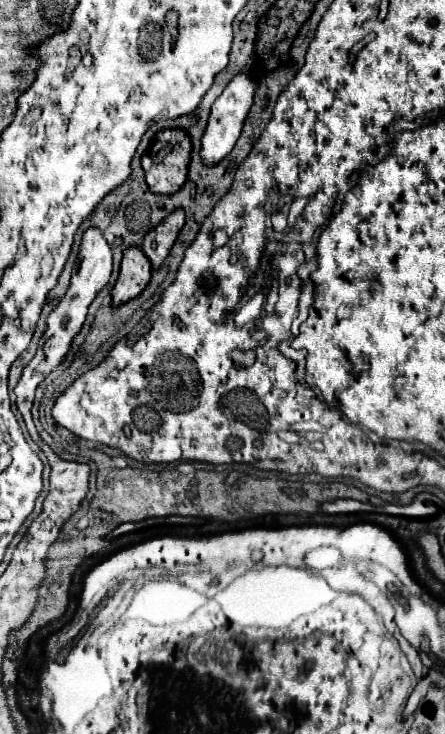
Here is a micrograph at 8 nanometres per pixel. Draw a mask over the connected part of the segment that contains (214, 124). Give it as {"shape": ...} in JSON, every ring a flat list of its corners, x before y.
{"shape":[[252,67,244,69,240,75,236,75,228,87,222,91,222,95,214,101,212,105,212,113,210,113,210,119,208,119,208,125,206,125,206,131,202,135,202,147,200,147,200,159,206,167,214,167,218,165,234,147,234,143,238,141,240,137,240,131,242,131,242,125,244,125,244,119,252,107,252,97,254,97,254,91,258,89,256,83,252,83,252,79,248,79,248,71]]}

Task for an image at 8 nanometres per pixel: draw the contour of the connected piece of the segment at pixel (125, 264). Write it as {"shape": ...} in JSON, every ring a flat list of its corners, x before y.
{"shape":[[138,247,128,249,122,259,118,281,112,289,112,307,118,307,118,305,138,297,144,291,144,287,148,285,150,277,152,277,152,267,150,267,146,255]]}

